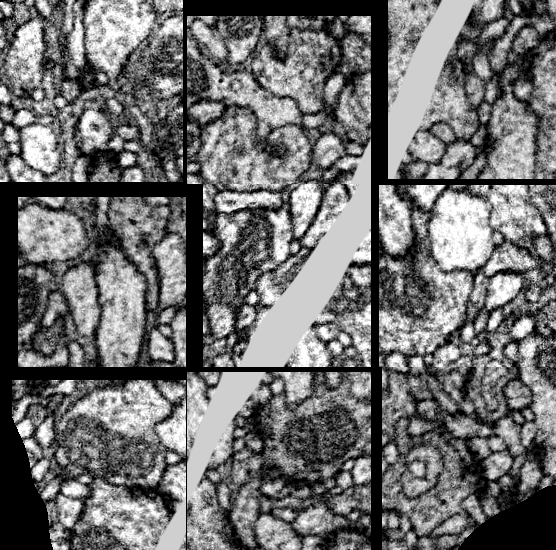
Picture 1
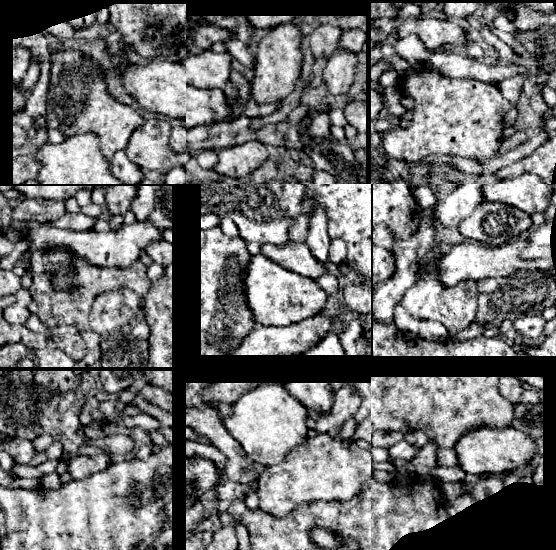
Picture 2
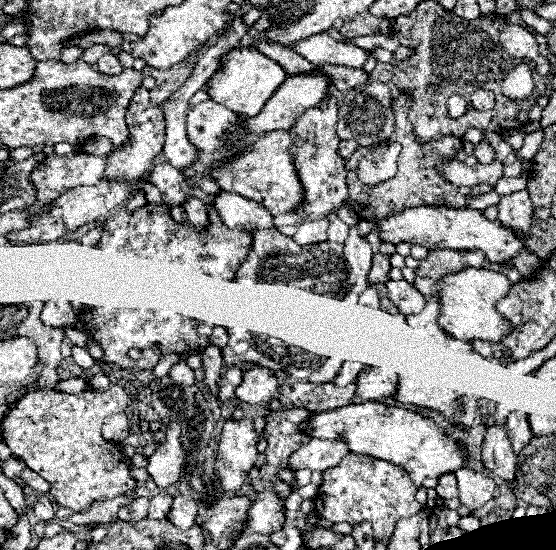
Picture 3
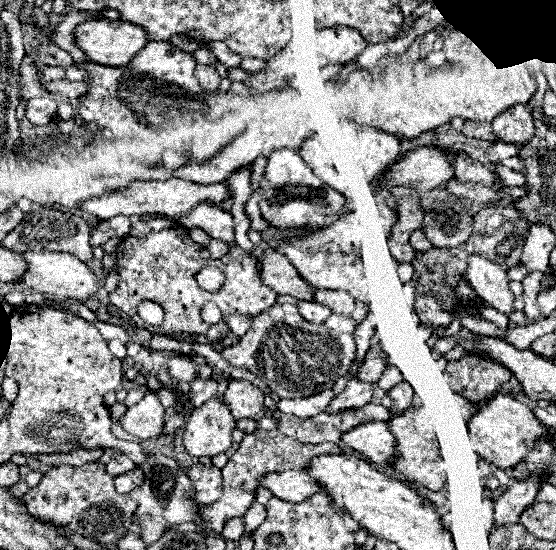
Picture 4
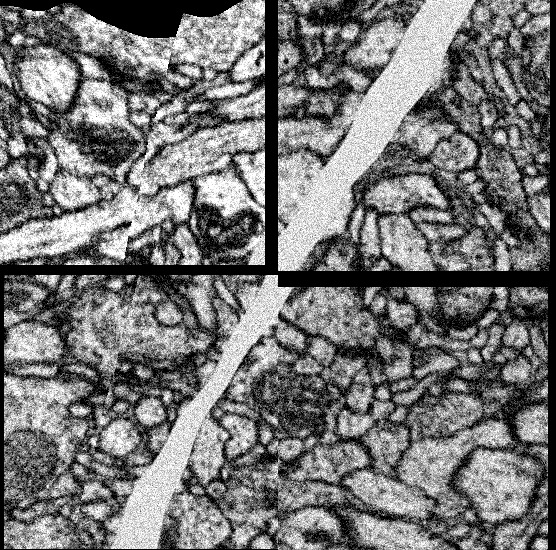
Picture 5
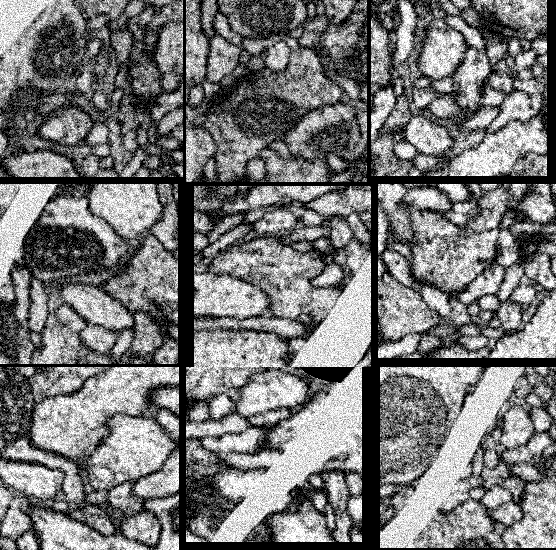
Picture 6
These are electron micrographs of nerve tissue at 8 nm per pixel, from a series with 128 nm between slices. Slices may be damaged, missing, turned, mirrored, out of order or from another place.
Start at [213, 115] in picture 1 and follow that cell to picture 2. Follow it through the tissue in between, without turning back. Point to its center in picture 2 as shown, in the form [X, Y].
[425, 197]

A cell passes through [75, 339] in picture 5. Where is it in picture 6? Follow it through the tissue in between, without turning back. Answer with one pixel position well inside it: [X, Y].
[286, 274]

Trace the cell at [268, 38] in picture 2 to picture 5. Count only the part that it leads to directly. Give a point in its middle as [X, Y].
[207, 460]

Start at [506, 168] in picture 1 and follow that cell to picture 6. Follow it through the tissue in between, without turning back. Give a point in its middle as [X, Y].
[271, 389]

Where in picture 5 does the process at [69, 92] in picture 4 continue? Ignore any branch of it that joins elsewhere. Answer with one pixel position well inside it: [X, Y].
[29, 127]

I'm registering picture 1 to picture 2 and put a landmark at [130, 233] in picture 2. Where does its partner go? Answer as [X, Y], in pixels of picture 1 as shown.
[280, 378]

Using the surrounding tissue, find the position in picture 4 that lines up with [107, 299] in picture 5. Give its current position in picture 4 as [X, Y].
[148, 243]

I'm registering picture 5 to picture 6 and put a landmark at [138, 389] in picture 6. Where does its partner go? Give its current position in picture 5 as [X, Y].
[530, 423]

